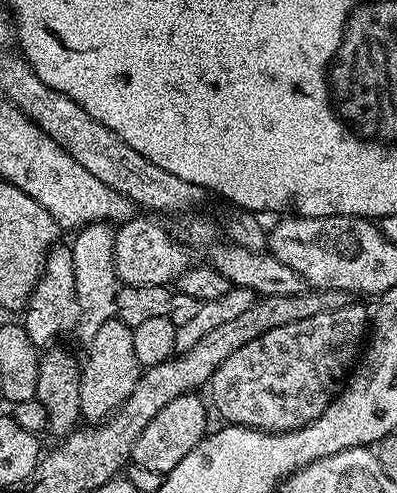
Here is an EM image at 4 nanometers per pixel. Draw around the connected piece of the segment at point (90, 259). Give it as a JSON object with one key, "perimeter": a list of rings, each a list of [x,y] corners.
{"perimeter":[[[92,223],[80,228],[71,240],[75,265],[75,293],[79,305],[79,317],[75,335],[88,345],[99,333],[99,328],[115,316],[115,297],[119,280],[115,269],[115,231],[108,223]]]}

